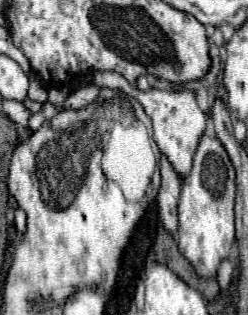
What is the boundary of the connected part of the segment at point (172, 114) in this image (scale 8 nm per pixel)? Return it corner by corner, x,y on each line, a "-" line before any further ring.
92,73
90,83
96,87
108,87
108,89
122,89
128,95
132,95
134,99
138,99
144,107
144,111
148,113
148,117
152,119
152,127
154,127
154,141
160,149
162,155
166,155
166,159
172,163
174,171
180,177
186,177
192,169
192,157
196,153
198,141
204,133
206,127
206,115
200,111
200,107
196,105
196,97
192,91
160,91
160,89
148,89
148,91
140,91
134,89
122,75
118,73

